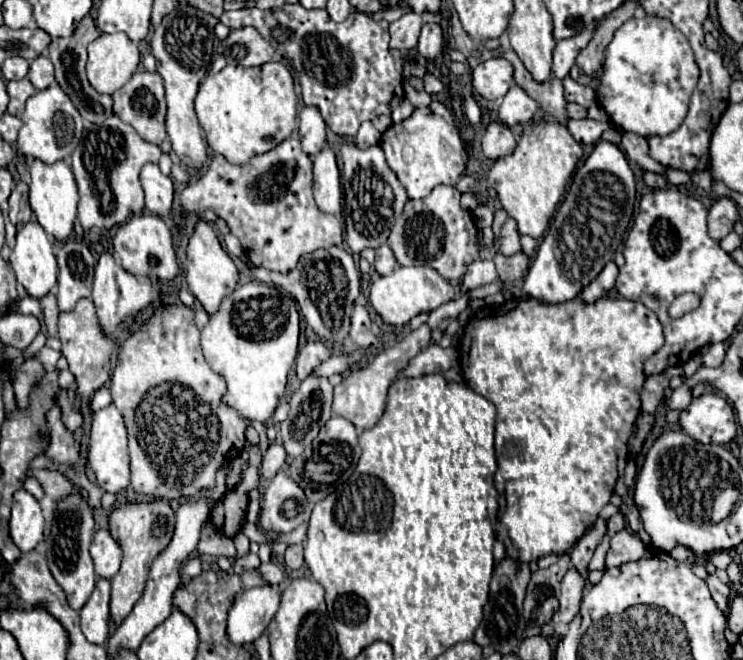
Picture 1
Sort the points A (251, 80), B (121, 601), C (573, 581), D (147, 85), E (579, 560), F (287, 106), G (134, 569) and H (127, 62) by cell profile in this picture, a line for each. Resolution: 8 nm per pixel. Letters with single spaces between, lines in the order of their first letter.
A F
B G
C
D
E
H

